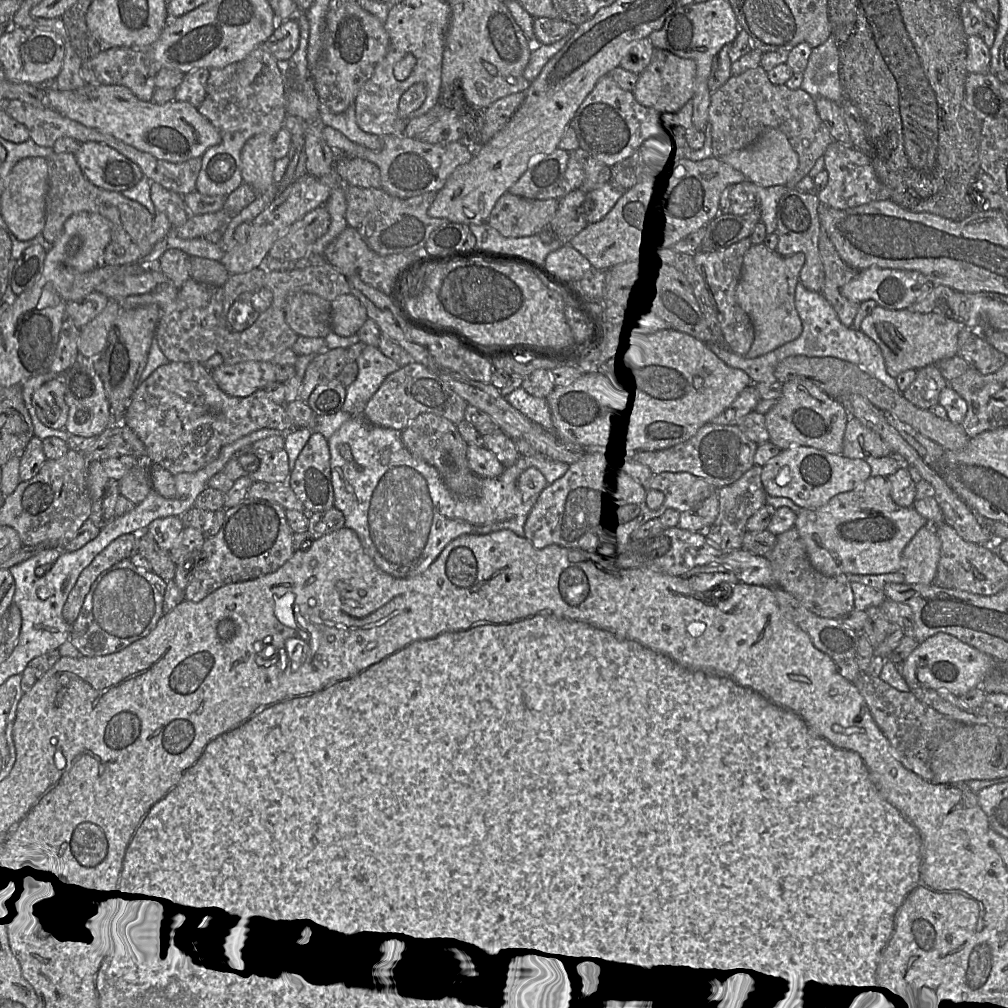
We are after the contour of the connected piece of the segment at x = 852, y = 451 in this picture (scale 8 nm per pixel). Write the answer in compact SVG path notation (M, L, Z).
M849 418L843 437L842 455L852 459L891 456L889 446L856 418Z

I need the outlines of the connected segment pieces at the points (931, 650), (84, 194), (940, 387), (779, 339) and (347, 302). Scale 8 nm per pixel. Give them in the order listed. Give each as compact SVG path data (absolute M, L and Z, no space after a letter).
M937 633L920 642L901 664L900 673L910 692L917 687L943 690L955 696L962 696L971 689L980 687L988 675L998 671L997 661L992 656L962 642L948 633Z
M52 153L45 158L48 164L48 192L46 196L46 219L42 230L44 239L52 245L63 230L67 219L81 212L97 213L111 224L111 239L103 254L103 263L120 266L137 264L153 249L148 235L153 215L137 201L124 197L120 192L101 189L92 184L81 171L73 153Z
M935 365L917 371L915 380L903 396L918 408L929 410L939 404L941 392L949 385Z
M752 244L744 254L736 300L749 315L754 327L754 340L745 357L760 357L801 335L803 327L795 307L795 289L805 261L806 256L803 253L781 256L764 244Z
M352 294L342 295L330 303L331 329L339 337L356 335L368 320L366 308Z

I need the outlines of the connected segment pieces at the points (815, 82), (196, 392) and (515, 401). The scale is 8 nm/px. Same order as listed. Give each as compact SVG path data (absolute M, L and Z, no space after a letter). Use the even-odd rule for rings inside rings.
M832 33L824 43L812 49L803 71L801 89L813 98L824 97L836 103L846 100L840 80L839 51Z
M169 362L165 365L162 365L160 367L158 367L145 381L143 381L142 383L139 384L139 386L137 387L137 389L135 390L131 401L129 403L129 406L125 412L125 416L124 416L124 425L129 427L130 429L132 429L137 436L141 439L141 441L144 443L146 450L147 450L147 460L149 463L152 464L156 464L159 465L161 467L163 467L164 469L166 469L167 471L169 471L172 475L177 475L177 474L181 474L181 473L194 473L202 468L204 468L206 465L208 465L211 461L213 461L219 454L219 452L221 451L221 449L223 447L225 447L228 444L231 444L239 439L241 439L242 437L245 437L253 432L259 431L261 429L277 429L277 430L284 430L284 431L289 431L289 430L293 430L294 428L304 428L304 427L294 427L294 423L293 421L288 417L288 415L285 412L284 409L284 405L278 405L275 404L274 402L272 402L264 389L261 390L257 390L256 392L254 392L253 394L247 396L247 397L232 397L227 395L225 392L223 392L219 386L217 385L217 383L215 382L215 380L213 379L212 375L211 375L211 371L209 371L206 366L204 364L198 363L198 362Z
M520 387L507 395L505 399L522 415L556 435L550 408L545 398L531 396Z

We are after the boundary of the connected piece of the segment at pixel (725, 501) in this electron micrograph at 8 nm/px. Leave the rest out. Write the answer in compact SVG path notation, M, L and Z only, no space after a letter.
M754 465L736 482L717 489L719 512L715 522L704 533L706 539L716 548L721 550L742 548L748 519L766 504L767 495L761 482L761 471L762 467Z

